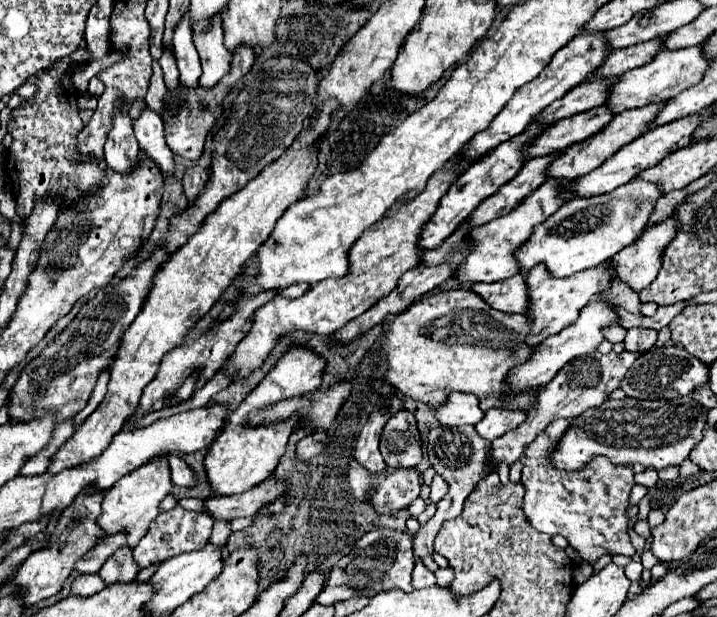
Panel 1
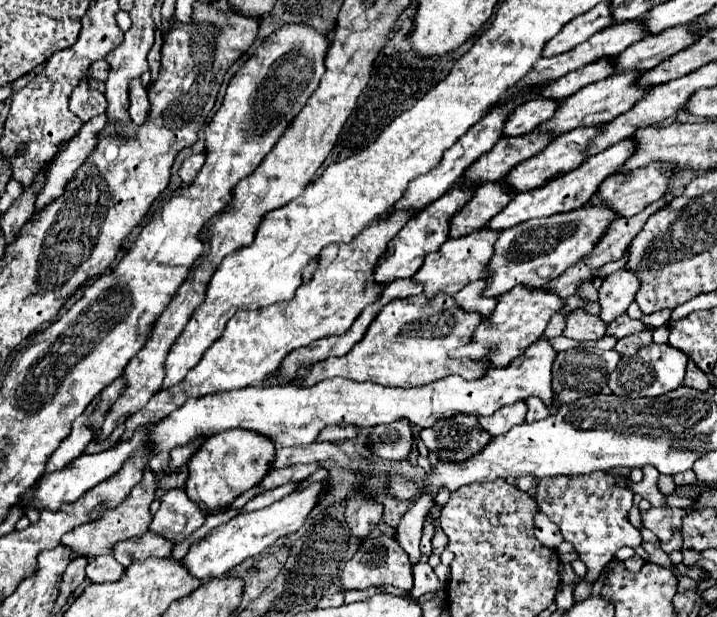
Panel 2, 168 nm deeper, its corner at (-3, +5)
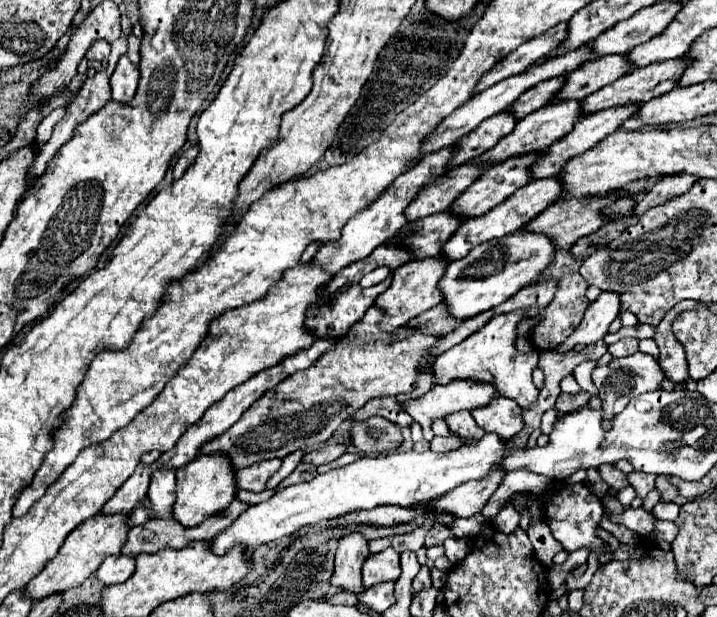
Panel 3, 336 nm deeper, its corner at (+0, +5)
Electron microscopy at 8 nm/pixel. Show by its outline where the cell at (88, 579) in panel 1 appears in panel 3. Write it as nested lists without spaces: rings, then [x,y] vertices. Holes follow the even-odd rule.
[[[113,555],[101,563],[101,567],[95,571],[95,577],[105,585],[113,585],[127,581],[133,575],[133,571],[135,571],[135,559]]]

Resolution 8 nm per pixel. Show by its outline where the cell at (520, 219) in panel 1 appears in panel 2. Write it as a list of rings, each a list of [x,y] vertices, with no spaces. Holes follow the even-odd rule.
[[[478,229],[466,237],[448,239],[438,251],[426,255],[422,267],[412,277],[414,283],[420,283],[424,287],[422,293],[426,299],[436,297],[438,291],[444,295],[456,295],[456,291],[460,291],[464,285],[486,277],[486,265],[494,253],[496,239],[498,239],[498,233],[490,229]]]

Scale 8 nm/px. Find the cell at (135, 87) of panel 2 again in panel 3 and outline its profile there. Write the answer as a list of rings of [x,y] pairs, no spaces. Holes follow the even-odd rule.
[[[123,55],[115,67],[115,73],[111,75],[111,93],[113,101],[121,105],[129,105],[135,97],[139,85],[139,69],[129,61],[127,55]]]

